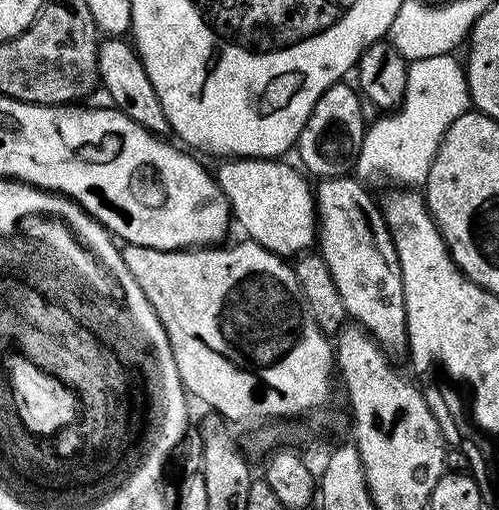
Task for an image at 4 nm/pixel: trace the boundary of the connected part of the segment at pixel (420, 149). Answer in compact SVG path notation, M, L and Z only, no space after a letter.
M449 54L444 56L426 57L425 60L414 60L408 64L408 76L406 77L406 93L404 99L400 102L400 106L389 110L387 113L381 114L379 117L373 119L367 124L364 140L360 146L360 156L356 159L356 165L354 168L355 174L359 176L361 180L369 181L368 179L389 179L390 182L396 183L392 185L399 185L404 189L416 189L419 185L427 184L428 174L430 173L430 165L434 161L434 157L438 153L438 145L442 141L442 137L446 133L446 129L450 125L454 125L454 121L458 121L458 117L462 117L464 111L469 110L472 98L468 92L468 76L466 74L466 67L463 62L460 63L455 59L455 54Z

